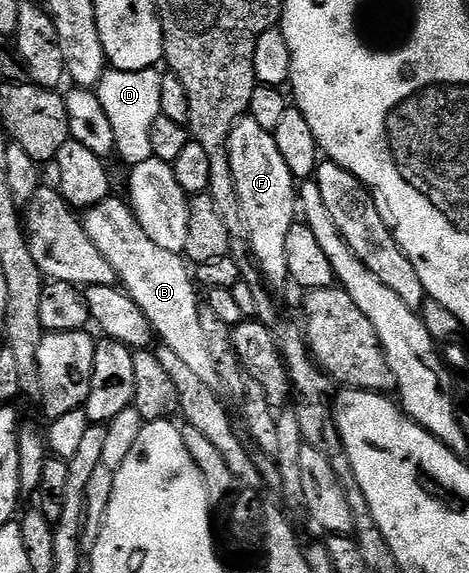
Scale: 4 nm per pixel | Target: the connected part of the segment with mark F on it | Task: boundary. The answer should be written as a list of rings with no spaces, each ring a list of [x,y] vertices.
[[[250,117],[238,120],[232,127],[225,140],[226,155],[231,183],[235,186],[235,199],[239,202],[239,215],[247,226],[247,239],[255,254],[254,266],[268,284],[286,284],[289,276],[285,261],[285,237],[297,219],[297,180],[281,157],[274,134],[261,129],[257,121]]]

